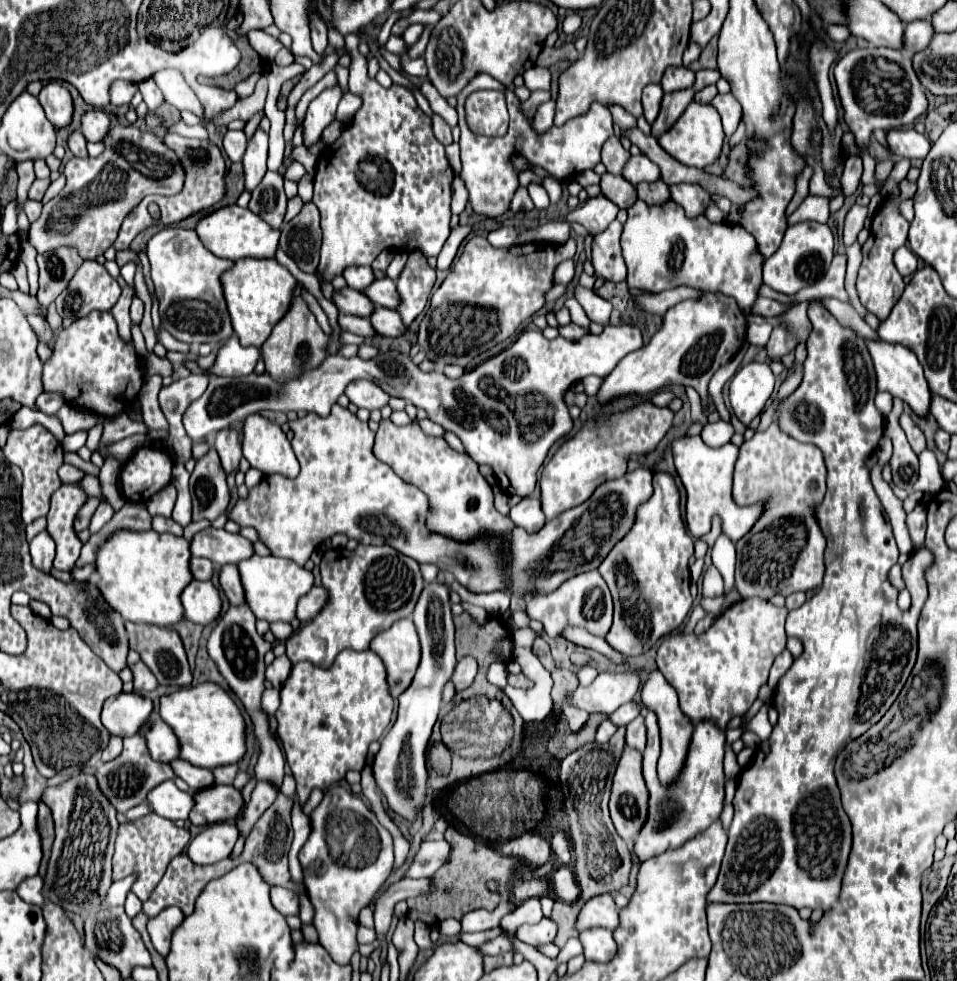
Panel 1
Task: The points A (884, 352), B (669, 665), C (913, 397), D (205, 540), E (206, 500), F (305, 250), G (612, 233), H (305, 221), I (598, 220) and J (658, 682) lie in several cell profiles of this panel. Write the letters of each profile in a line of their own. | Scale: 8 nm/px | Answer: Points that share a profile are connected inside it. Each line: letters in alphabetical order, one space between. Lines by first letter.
A C
B
D
E
F H
G
I
J

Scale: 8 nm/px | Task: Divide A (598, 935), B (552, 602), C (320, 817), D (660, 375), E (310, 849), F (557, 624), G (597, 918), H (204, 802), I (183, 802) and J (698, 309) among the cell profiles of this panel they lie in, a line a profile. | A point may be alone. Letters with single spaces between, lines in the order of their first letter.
A
B F
C E
D J
G
H
I

